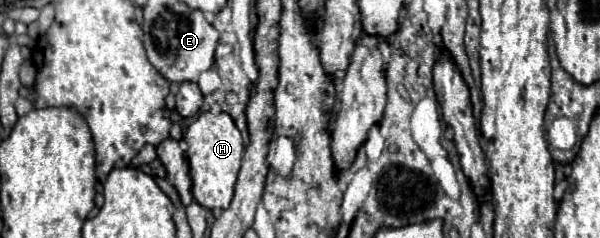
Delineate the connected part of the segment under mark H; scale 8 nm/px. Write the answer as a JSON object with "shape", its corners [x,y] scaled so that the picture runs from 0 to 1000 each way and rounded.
{"shape":[[[352,466],[335,475],[308,550],[308,601],[315,609],[312,660],[318,702],[318,752],[325,786],[325,845],[352,887],[372,887],[388,836],[388,786],[402,710],[408,609],[405,567],[395,542],[382,475],[355,483]]]}

